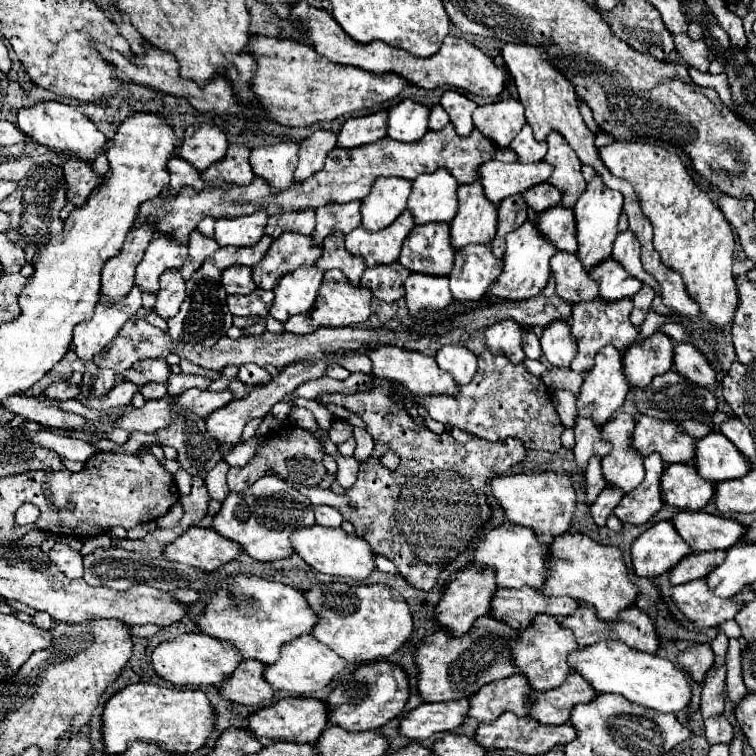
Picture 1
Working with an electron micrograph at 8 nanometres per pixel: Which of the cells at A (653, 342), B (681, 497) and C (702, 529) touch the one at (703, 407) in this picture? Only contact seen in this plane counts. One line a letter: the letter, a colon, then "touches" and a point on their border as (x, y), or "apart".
A: touches (651, 380)
B: apart
C: apart

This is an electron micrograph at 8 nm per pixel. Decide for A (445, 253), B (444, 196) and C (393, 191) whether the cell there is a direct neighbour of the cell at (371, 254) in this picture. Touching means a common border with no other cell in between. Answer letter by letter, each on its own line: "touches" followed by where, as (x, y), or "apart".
A: touches (403, 242)
B: touches (412, 216)
C: touches (384, 227)

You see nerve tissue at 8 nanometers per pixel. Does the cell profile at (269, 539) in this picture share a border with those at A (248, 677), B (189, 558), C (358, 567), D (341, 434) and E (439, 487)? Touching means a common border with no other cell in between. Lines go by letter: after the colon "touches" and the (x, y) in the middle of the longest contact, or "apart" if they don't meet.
A: apart
B: touches (227, 538)
C: touches (294, 531)
D: apart
E: touches (300, 492)

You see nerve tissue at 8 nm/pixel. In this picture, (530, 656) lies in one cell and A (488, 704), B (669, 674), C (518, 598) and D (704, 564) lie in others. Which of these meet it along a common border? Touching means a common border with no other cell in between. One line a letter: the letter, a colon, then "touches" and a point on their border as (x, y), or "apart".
A: touches (527, 680)
B: touches (567, 656)
C: touches (540, 614)
D: apart

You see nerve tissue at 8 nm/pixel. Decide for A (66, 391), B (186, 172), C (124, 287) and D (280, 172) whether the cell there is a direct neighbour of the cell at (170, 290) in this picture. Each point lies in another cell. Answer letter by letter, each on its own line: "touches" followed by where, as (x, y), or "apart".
A: apart
B: apart
C: apart
D: apart

